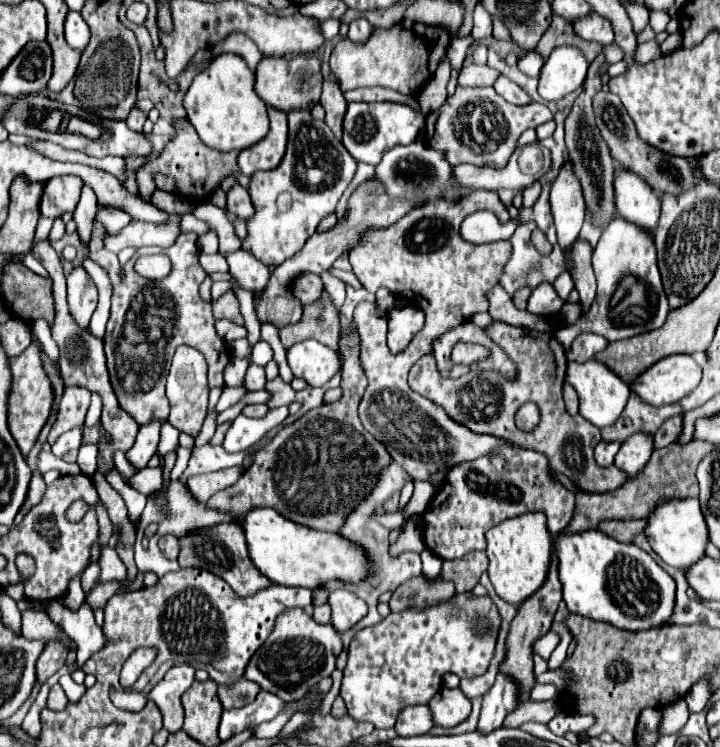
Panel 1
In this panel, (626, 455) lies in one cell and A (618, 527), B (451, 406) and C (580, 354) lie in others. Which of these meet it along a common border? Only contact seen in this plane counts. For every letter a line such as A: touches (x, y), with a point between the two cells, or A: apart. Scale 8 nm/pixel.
A: apart
B: touches (621, 470)
C: apart

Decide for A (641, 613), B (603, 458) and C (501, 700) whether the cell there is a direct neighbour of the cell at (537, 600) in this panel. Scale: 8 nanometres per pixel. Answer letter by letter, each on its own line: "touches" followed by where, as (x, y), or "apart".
A: touches (558, 576)
B: apart
C: touches (515, 680)

